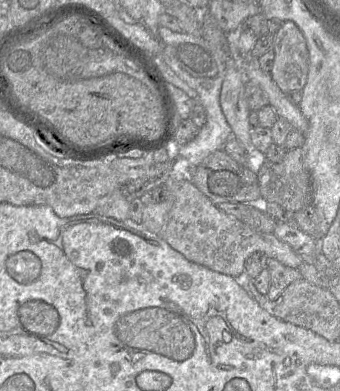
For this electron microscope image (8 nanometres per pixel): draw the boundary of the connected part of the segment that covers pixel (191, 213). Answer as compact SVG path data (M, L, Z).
M183 180L162 186L166 187L167 197L172 199L172 208L169 213L168 223L161 233L161 237L189 261L205 266L213 271L238 278L239 280L242 280L242 277L245 276L245 262L247 258L255 252L262 252L269 258L276 259L283 265L295 269L302 263L303 258L296 254L289 245L279 240L273 233L268 234L255 231L235 217L227 215L218 209L193 182Z

